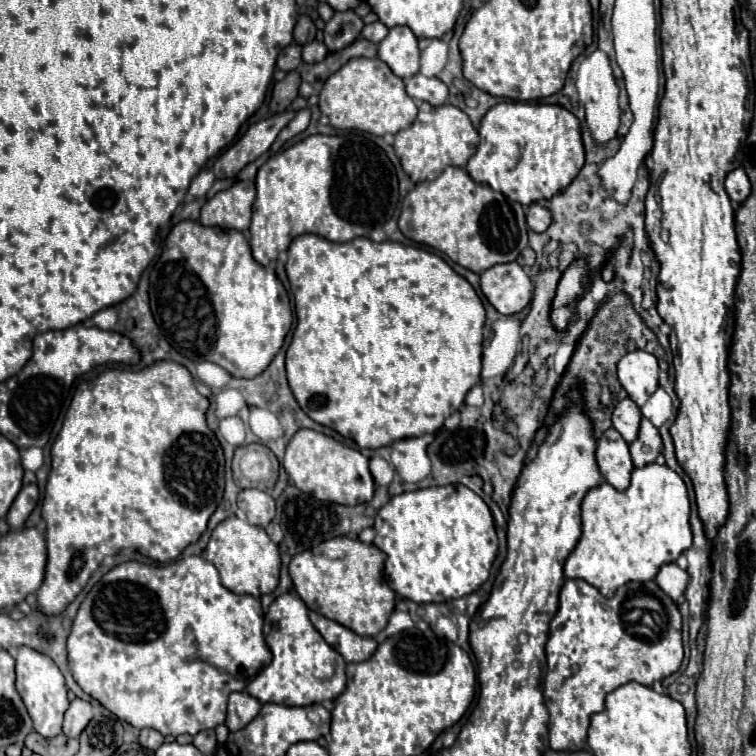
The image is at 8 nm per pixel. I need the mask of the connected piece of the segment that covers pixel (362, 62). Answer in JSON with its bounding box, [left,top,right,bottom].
[319,58,417,136]

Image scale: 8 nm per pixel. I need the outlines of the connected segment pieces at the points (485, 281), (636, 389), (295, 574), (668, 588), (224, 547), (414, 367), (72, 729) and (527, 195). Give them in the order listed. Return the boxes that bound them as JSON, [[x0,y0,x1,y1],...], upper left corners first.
[[481,262,533,316],[617,350,659,408],[289,536,396,638],[655,562,689,600],[203,516,281,598],[285,234,485,448],[63,698,93,738],[467,102,585,206]]

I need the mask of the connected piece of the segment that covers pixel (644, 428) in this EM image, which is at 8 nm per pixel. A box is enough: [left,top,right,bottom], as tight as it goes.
[629,418,663,468]

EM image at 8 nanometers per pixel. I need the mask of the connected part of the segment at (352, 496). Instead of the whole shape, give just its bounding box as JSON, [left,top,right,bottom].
[283,430,375,506]

